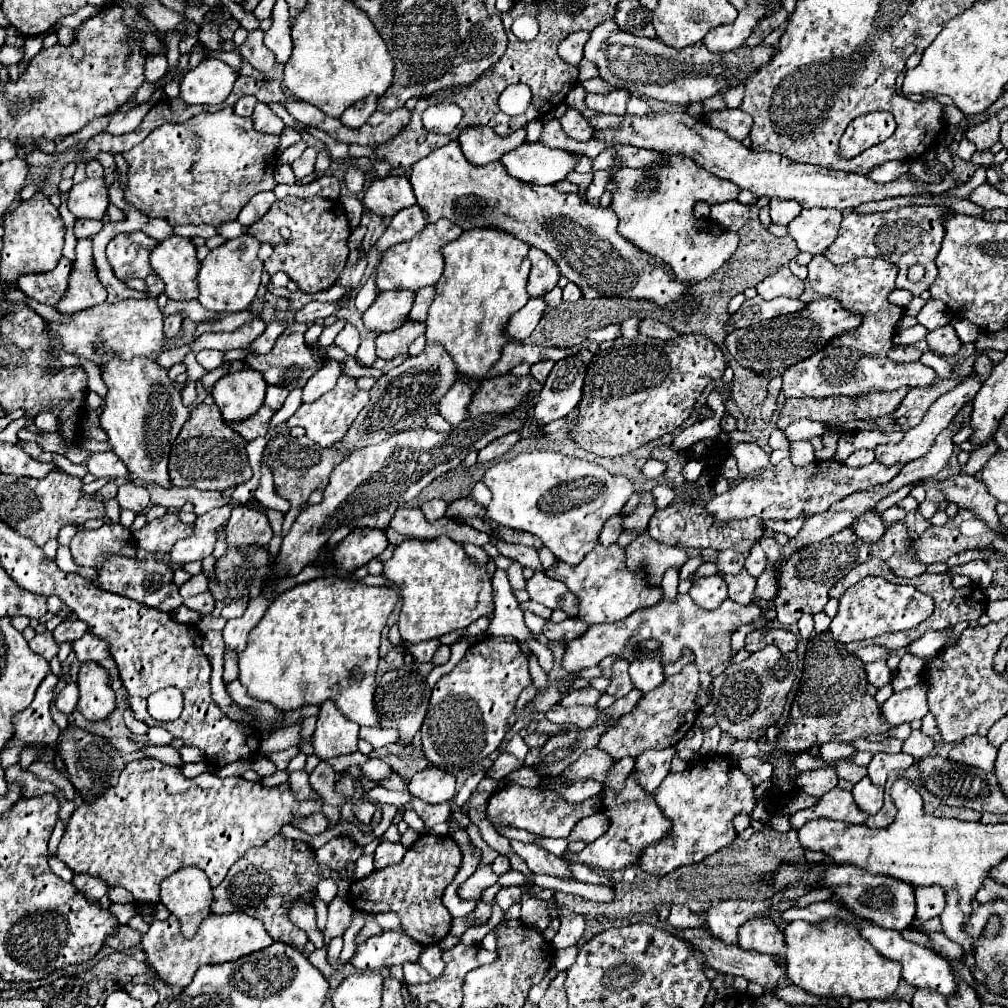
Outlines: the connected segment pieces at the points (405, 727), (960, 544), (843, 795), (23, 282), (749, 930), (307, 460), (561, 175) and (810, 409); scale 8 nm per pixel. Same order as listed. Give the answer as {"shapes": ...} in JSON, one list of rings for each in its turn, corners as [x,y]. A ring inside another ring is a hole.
{"shapes":[[[[405,666],[385,672],[375,690],[375,708],[381,718],[381,728],[395,728],[403,742],[411,742],[423,724],[429,698],[431,698],[431,688],[427,684],[427,676],[421,674],[417,668]]],[[[959,510],[959,514],[955,518],[949,518],[945,526],[929,526],[915,540],[915,554],[911,556],[923,564],[945,562],[947,558],[963,550],[989,546],[995,536],[999,534],[995,530],[989,530],[981,518],[977,518],[969,510]]],[[[833,788],[813,808],[795,812],[791,816],[791,824],[795,830],[799,830],[803,824],[811,822],[813,818],[829,818],[829,820],[843,820],[843,822],[851,822],[851,824],[863,824],[867,814],[863,810],[859,810],[851,792]]],[[[61,258],[55,270],[37,272],[37,274],[21,274],[15,286],[21,292],[25,292],[29,298],[55,306],[67,292],[69,274],[71,274],[71,262],[67,258]]],[[[751,918],[739,928],[739,946],[745,950],[759,950],[763,954],[783,956],[785,936],[771,918]]],[[[277,436],[269,444],[269,450],[271,450],[271,454],[269,454],[267,462],[273,470],[277,492],[281,498],[291,502],[291,510],[285,514],[285,522],[283,522],[283,526],[287,526],[289,532],[295,518],[301,514],[301,504],[307,502],[307,498],[313,490],[323,490],[327,486],[333,468],[343,460],[343,456],[337,450],[321,448],[319,444],[311,442],[307,436],[301,436],[301,438]]],[[[525,142],[519,148],[507,152],[501,158],[501,164],[521,182],[547,186],[565,180],[575,170],[577,158],[565,150],[547,148],[539,142]]],[[[903,386],[899,390],[881,390],[881,392],[869,392],[863,396],[829,396],[829,398],[803,398],[803,400],[795,400],[795,398],[787,398],[785,406],[781,410],[781,416],[777,420],[777,428],[785,430],[791,422],[807,418],[807,420],[815,420],[815,422],[823,422],[827,426],[837,424],[837,422],[851,422],[851,420],[865,420],[865,418],[877,418],[883,416],[891,410],[895,410],[901,400],[905,398],[905,394],[909,392],[909,386]]]]}

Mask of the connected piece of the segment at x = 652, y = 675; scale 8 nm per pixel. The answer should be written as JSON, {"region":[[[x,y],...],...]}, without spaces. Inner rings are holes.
{"region":[[[655,652],[633,660],[631,666],[629,666],[629,676],[631,676],[635,688],[639,688],[643,692],[649,692],[649,690],[661,686],[667,678],[665,672],[663,672],[661,656],[655,654]]]}

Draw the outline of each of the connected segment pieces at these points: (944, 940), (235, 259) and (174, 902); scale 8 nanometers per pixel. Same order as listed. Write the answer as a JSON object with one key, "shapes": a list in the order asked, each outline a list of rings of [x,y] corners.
{"shapes":[[[[933,932],[933,934],[927,934],[931,944],[935,946],[935,950],[945,958],[945,960],[961,960],[963,956],[963,948],[957,944],[957,942],[951,942],[943,932]]],[[[241,234],[233,240],[227,240],[223,246],[211,250],[211,254],[201,262],[199,272],[199,302],[217,314],[221,312],[241,312],[251,306],[255,300],[257,288],[261,284],[263,264],[257,258],[259,240],[251,234]]],[[[181,868],[161,882],[161,904],[179,918],[185,936],[195,936],[203,918],[209,916],[211,902],[211,884],[201,868]]]]}

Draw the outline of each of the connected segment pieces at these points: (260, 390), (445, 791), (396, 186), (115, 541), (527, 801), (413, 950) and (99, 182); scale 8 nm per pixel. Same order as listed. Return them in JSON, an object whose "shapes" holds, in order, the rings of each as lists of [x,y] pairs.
{"shapes":[[[[243,368],[225,374],[213,386],[213,398],[225,422],[241,422],[263,406],[265,390],[267,382],[263,382],[263,376],[251,368]]],[[[429,766],[411,778],[407,790],[427,804],[441,804],[455,796],[455,774]]],[[[391,176],[383,182],[373,182],[367,188],[363,202],[377,216],[395,216],[399,210],[415,204],[415,194],[411,190],[409,178]]],[[[103,524],[97,530],[81,530],[71,540],[71,554],[77,566],[97,566],[105,552],[135,558],[135,538],[121,524]]],[[[509,784],[509,786],[495,790],[489,798],[489,804],[487,804],[487,816],[491,820],[499,820],[509,826],[529,830],[529,832],[543,836],[543,838],[567,838],[579,820],[583,820],[599,810],[601,810],[601,794],[595,794],[591,798],[585,798],[579,804],[573,804],[573,802],[563,800],[559,794],[555,794],[547,786],[523,788],[517,784]]],[[[387,930],[359,944],[357,954],[351,958],[351,964],[365,972],[377,972],[393,964],[417,962],[421,952],[423,946],[411,940],[403,930]]],[[[87,178],[79,184],[75,184],[69,190],[67,206],[75,214],[75,218],[101,220],[109,206],[109,194],[105,190],[105,180],[103,178],[97,178],[97,180]]]]}

